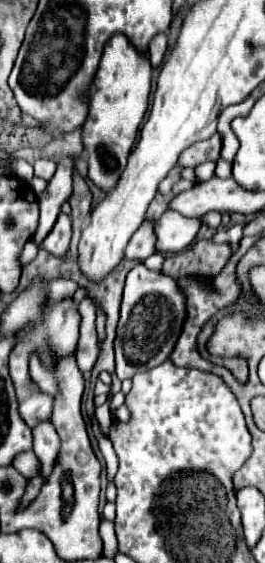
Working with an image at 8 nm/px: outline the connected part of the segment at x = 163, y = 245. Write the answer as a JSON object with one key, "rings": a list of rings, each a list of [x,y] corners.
{"rings":[[[164,212],[162,218],[154,224],[156,234],[156,252],[176,254],[192,244],[200,228],[200,220],[186,218],[178,212]]]}

